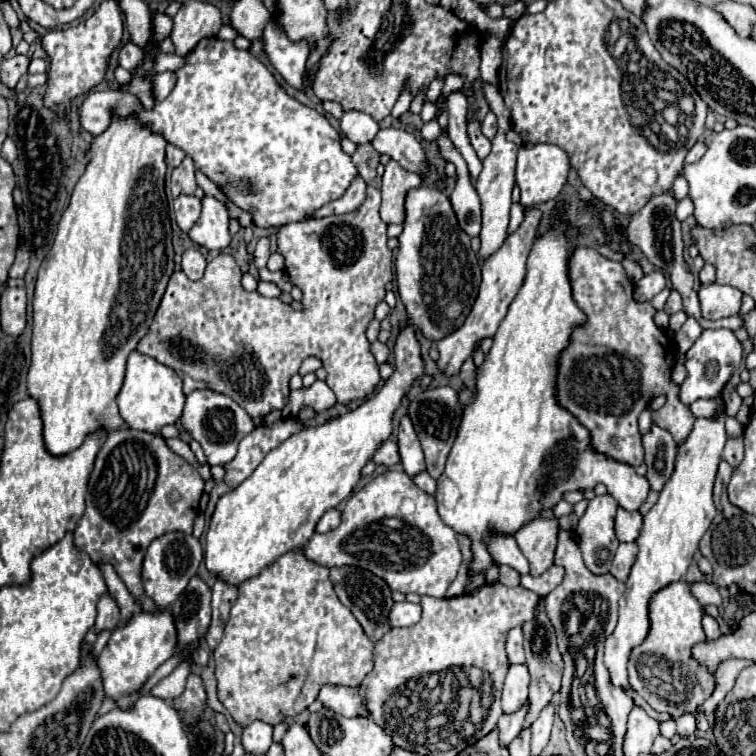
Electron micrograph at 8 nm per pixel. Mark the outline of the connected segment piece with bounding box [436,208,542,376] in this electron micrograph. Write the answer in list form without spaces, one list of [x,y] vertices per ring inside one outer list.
[[[528,208],[524,212],[524,220],[518,226],[518,230],[514,230],[506,238],[502,248],[482,264],[482,282],[480,282],[480,290],[478,290],[478,298],[474,302],[474,308],[470,310],[470,316],[456,332],[452,332],[446,338],[436,342],[438,352],[440,352],[438,366],[444,374],[448,374],[448,376],[458,374],[462,362],[472,354],[474,344],[482,338],[492,338],[494,332],[498,330],[502,318],[508,312],[508,306],[512,304],[512,300],[518,294],[518,288],[522,286],[522,280],[526,276],[526,256],[530,254],[530,248],[536,240],[540,220],[542,220],[542,212],[538,208]]]

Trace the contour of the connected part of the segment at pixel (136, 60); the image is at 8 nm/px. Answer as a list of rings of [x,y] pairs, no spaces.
[[[132,40],[126,42],[122,48],[120,48],[120,54],[118,54],[118,62],[120,66],[124,66],[126,70],[134,70],[142,60],[142,48],[138,48]]]

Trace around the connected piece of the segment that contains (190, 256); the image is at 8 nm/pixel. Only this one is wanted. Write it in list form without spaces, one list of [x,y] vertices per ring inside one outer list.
[[[188,248],[184,254],[182,254],[182,272],[190,278],[190,280],[200,280],[202,274],[204,274],[204,268],[206,268],[206,258],[194,250],[194,248]]]

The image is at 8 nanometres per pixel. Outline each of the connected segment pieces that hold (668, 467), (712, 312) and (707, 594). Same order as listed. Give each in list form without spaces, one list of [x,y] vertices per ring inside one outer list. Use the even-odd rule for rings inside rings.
[[[652,424],[652,428],[642,436],[642,446],[646,452],[644,462],[648,466],[646,478],[650,482],[650,488],[660,492],[674,470],[676,442],[670,432],[660,428],[658,424]]]
[[[722,284],[700,286],[698,298],[702,304],[702,318],[718,320],[740,314],[742,292],[734,286],[722,286]]]
[[[694,582],[694,584],[690,584],[690,590],[692,590],[694,598],[696,598],[702,606],[708,606],[708,604],[720,606],[720,602],[722,602],[716,586],[710,584],[710,582]]]

